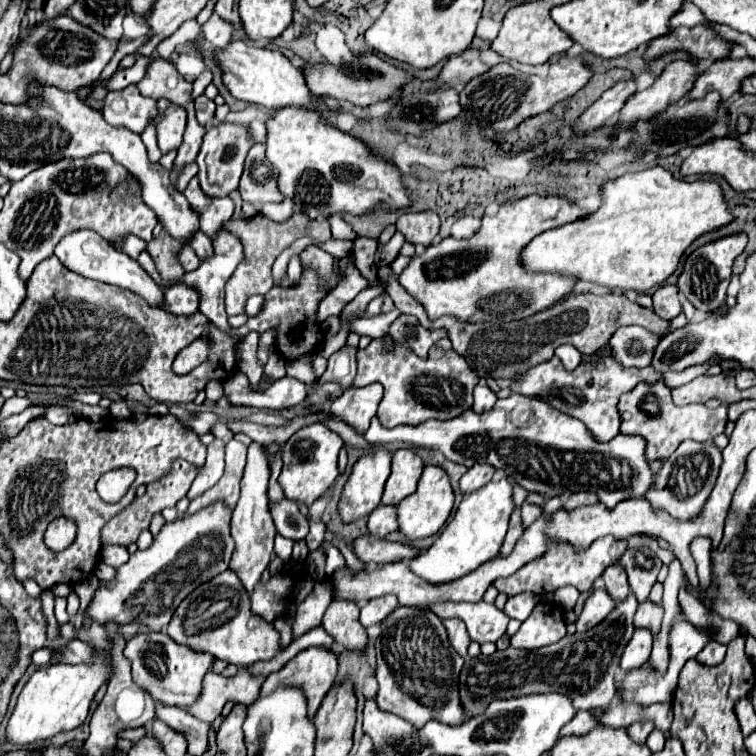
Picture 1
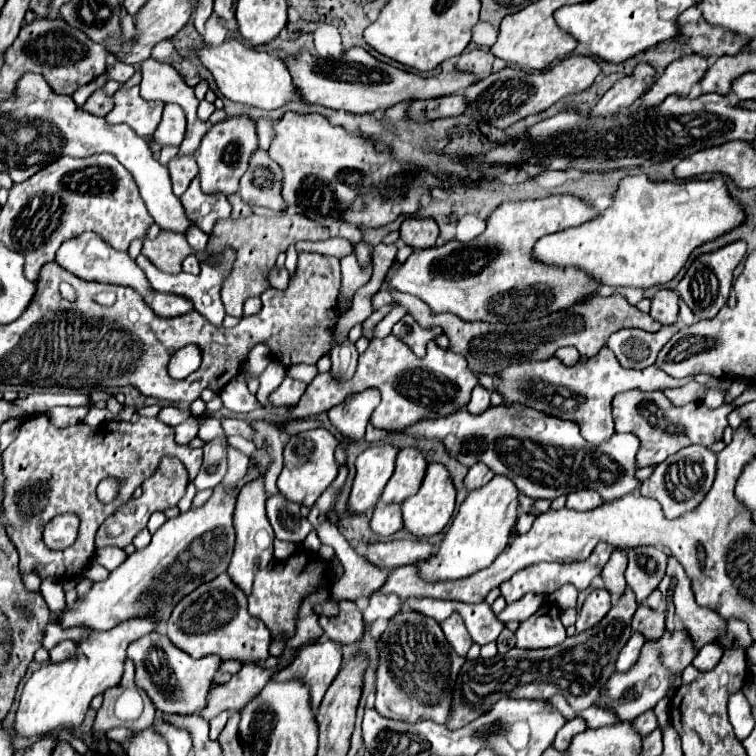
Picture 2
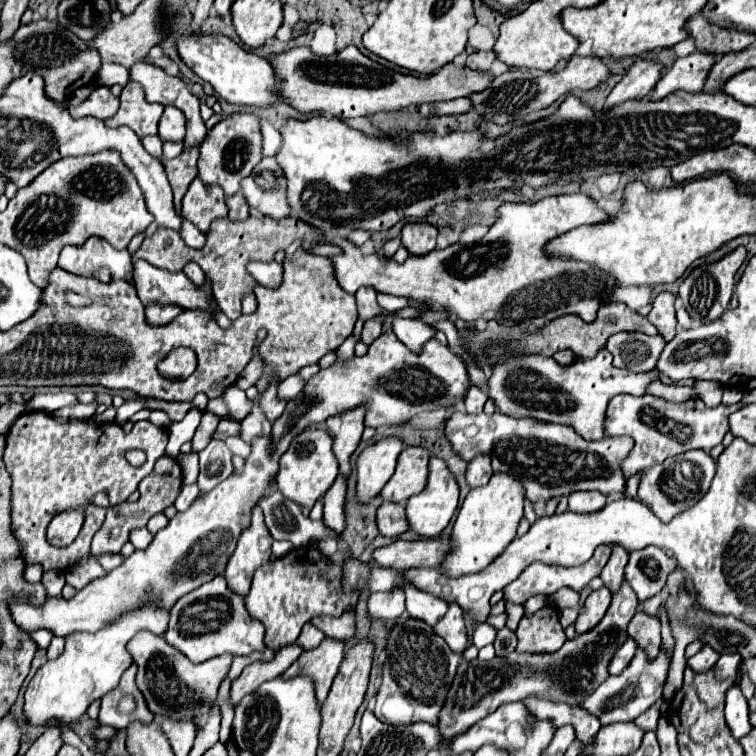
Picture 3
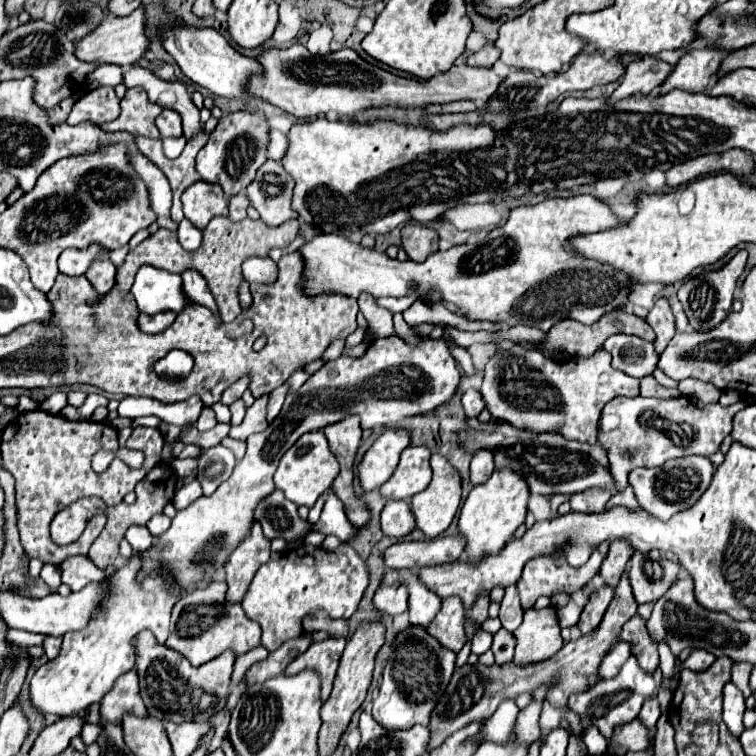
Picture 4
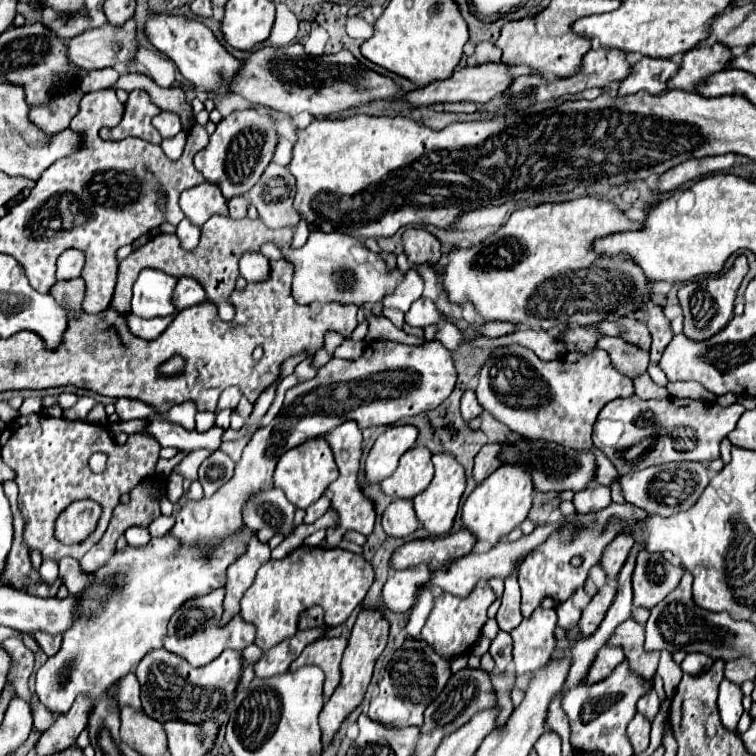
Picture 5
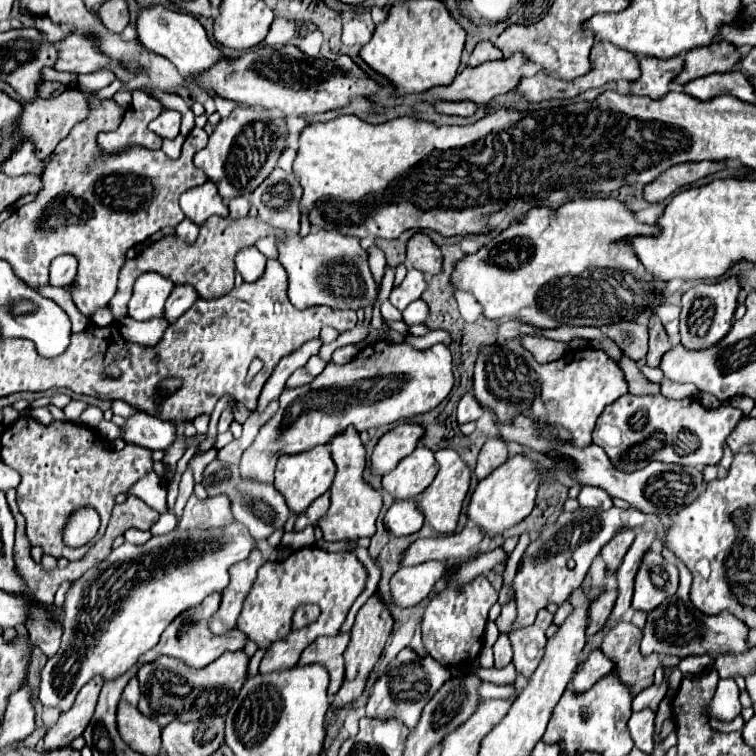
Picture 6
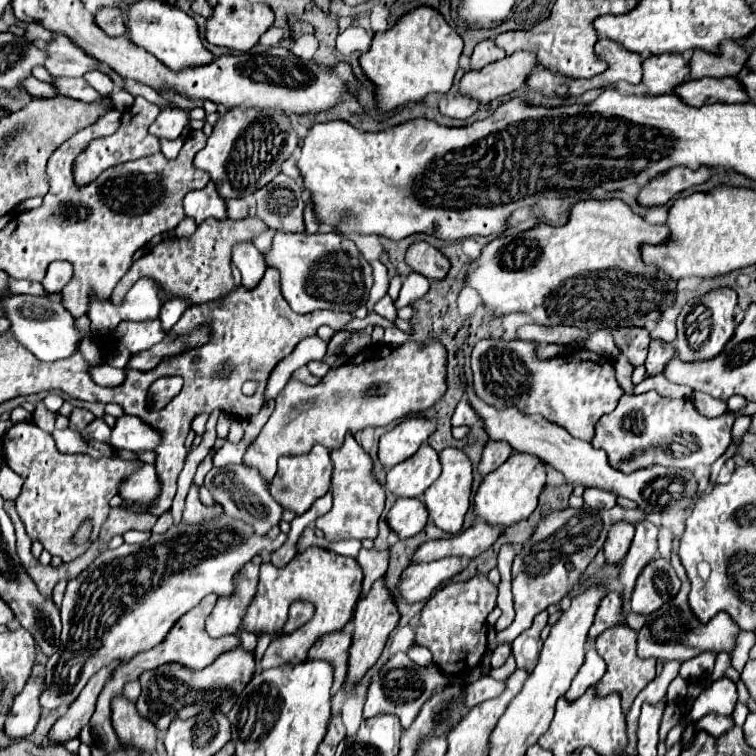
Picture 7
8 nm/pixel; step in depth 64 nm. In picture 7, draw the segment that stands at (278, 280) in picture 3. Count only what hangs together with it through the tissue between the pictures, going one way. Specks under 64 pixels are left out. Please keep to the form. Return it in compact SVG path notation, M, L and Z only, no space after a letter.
M252 242L236 244L232 248L232 262L240 268L242 286L246 290L256 288L266 272L266 264L262 260L262 254L256 250L256 246Z

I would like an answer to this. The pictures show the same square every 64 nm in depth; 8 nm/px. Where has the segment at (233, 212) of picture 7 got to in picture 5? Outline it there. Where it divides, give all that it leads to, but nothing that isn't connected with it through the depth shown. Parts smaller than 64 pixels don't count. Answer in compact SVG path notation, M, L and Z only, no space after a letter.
M236 196L228 202L228 208L230 208L230 218L244 218L246 216L246 210L248 210L248 198L246 196Z

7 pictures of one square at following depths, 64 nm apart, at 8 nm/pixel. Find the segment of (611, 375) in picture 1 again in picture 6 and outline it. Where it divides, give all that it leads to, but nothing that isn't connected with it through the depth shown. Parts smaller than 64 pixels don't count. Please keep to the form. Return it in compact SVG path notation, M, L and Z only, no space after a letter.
M514 338L504 344L482 346L474 366L474 396L484 408L496 412L500 422L522 414L542 424L558 424L572 434L572 444L578 448L592 444L592 430L598 416L626 392L628 384L618 364L606 352L590 346L566 352L560 360L538 364L522 348L520 338Z

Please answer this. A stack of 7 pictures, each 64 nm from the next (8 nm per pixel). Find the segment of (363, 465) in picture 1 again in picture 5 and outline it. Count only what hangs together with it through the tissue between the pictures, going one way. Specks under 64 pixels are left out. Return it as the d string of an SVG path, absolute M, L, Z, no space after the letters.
M410 424L388 428L382 436L378 436L366 458L366 480L382 482L388 478L396 470L400 456L414 448L416 438L418 430Z

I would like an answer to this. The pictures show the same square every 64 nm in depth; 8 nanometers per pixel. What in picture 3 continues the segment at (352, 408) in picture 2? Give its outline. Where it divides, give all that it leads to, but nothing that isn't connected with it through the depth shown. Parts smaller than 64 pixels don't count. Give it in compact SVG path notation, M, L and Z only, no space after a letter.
M354 408L344 414L332 416L326 420L326 428L334 440L334 454L340 462L340 474L350 476L350 456L358 448L358 442L362 438L362 418L364 418L364 408Z

